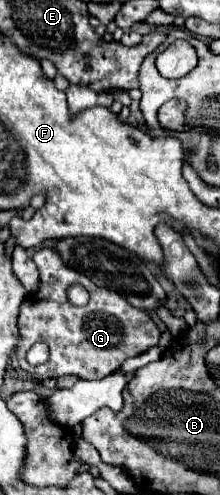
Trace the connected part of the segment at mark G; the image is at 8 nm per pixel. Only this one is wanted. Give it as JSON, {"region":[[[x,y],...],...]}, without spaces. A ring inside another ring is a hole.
{"region":[[[51,248],[37,250],[33,260],[39,268],[41,284],[35,294],[25,298],[19,314],[21,342],[17,344],[17,358],[23,370],[35,374],[41,380],[61,378],[67,374],[75,374],[83,380],[95,380],[117,372],[127,358],[139,356],[159,342],[161,332],[147,312],[133,308],[117,292],[99,288],[89,278],[67,268]],[[71,284],[85,286],[91,296],[87,306],[73,306],[69,302],[67,290]],[[35,342],[49,344],[51,358],[43,366],[27,366],[25,354]]]}

